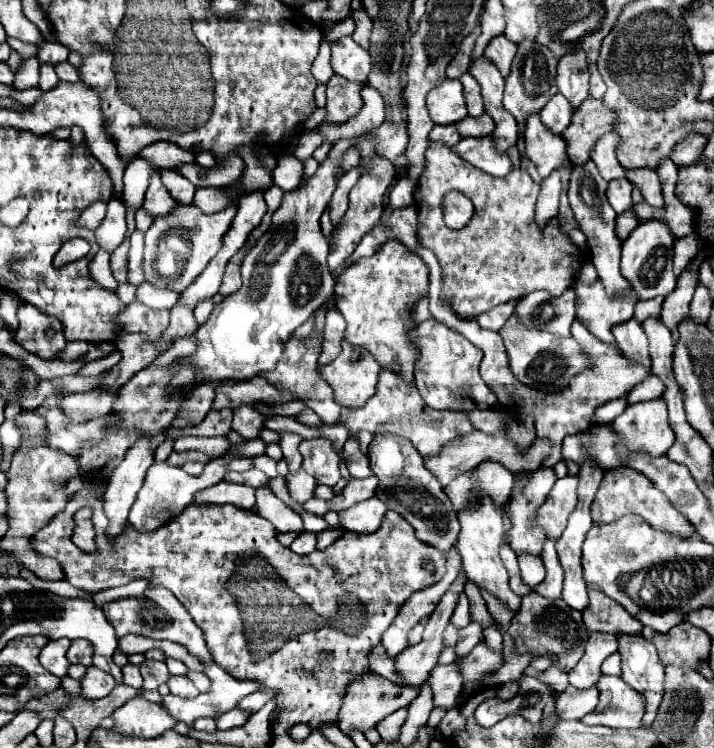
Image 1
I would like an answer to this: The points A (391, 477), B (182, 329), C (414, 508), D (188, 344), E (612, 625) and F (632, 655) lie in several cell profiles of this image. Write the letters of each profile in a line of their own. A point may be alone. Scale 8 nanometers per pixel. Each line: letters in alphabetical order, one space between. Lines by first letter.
A C
B
D
E
F

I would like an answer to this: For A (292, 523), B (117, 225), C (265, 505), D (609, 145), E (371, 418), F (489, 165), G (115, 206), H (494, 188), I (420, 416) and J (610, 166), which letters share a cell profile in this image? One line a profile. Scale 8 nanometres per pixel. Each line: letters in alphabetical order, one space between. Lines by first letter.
A C
B G
D J
E I
F
H

